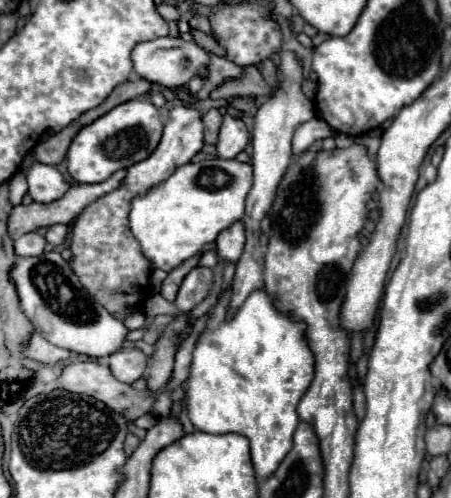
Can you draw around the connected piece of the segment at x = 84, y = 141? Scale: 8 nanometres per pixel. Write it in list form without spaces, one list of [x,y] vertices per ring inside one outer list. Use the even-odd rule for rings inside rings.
[[[129,100],[103,114],[99,120],[83,126],[67,150],[69,176],[79,184],[97,184],[113,172],[131,168],[151,156],[163,136],[163,118],[159,108],[145,100]]]

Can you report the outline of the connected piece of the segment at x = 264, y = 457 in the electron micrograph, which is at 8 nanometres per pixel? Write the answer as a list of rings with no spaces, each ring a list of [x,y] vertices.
[[[265,290],[251,292],[231,320],[225,320],[227,304],[229,304],[229,292],[211,310],[211,320],[195,344],[191,374],[185,382],[187,414],[193,426],[201,432],[207,434],[235,432],[249,438],[255,476],[261,482],[267,476],[271,476],[271,472],[275,472],[275,468],[281,464],[281,460],[293,446],[293,432],[299,424],[297,404],[313,380],[315,360],[303,340],[305,324],[293,322],[285,314],[277,312],[273,300]]]

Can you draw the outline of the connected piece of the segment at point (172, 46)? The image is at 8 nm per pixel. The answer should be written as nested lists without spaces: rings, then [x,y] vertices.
[[[171,36],[155,38],[149,42],[139,42],[133,48],[131,60],[133,60],[135,72],[141,78],[167,86],[171,90],[185,86],[195,76],[207,78],[207,74],[209,74],[209,54],[203,48],[199,48],[195,42],[185,42],[181,38],[171,38]]]

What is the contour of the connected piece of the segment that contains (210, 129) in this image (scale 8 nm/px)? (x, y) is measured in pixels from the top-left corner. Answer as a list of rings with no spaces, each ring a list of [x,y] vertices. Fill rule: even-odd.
[[[211,108],[209,112],[203,114],[203,126],[205,126],[205,142],[207,144],[215,144],[217,142],[217,134],[221,128],[221,112],[217,108]]]

